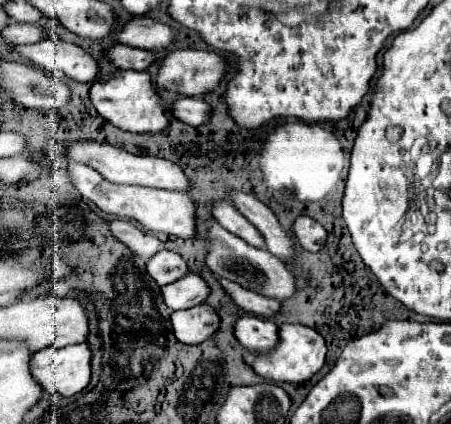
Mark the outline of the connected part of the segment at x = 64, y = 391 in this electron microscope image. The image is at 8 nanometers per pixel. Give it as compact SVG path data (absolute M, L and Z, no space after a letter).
M86 343L60 349L36 351L30 359L30 373L44 391L60 397L72 397L90 381L90 349Z

